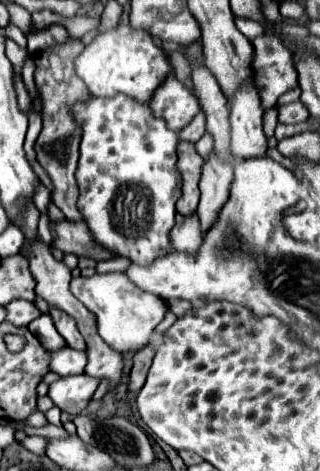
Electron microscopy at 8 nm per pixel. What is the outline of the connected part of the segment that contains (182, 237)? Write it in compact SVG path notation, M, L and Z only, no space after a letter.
M197 212L191 214L177 214L175 226L171 230L173 250L177 252L197 252L201 244L201 222Z

